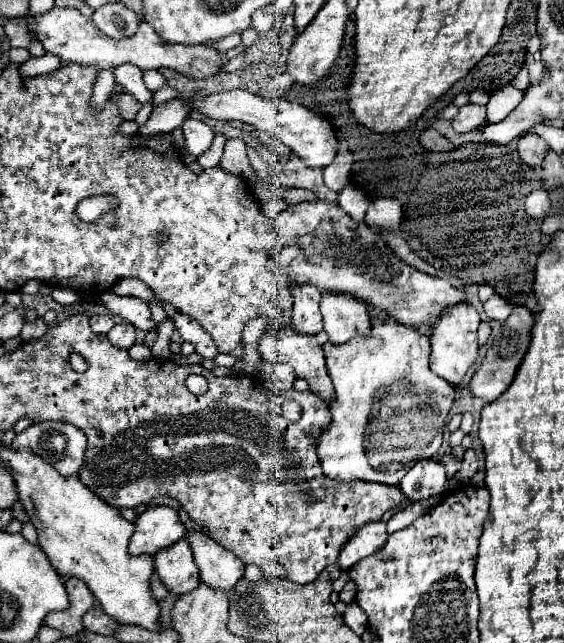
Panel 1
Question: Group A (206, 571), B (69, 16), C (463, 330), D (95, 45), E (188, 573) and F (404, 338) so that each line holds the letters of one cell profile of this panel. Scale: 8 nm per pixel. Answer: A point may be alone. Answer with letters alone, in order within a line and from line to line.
A
B D
C
E
F

